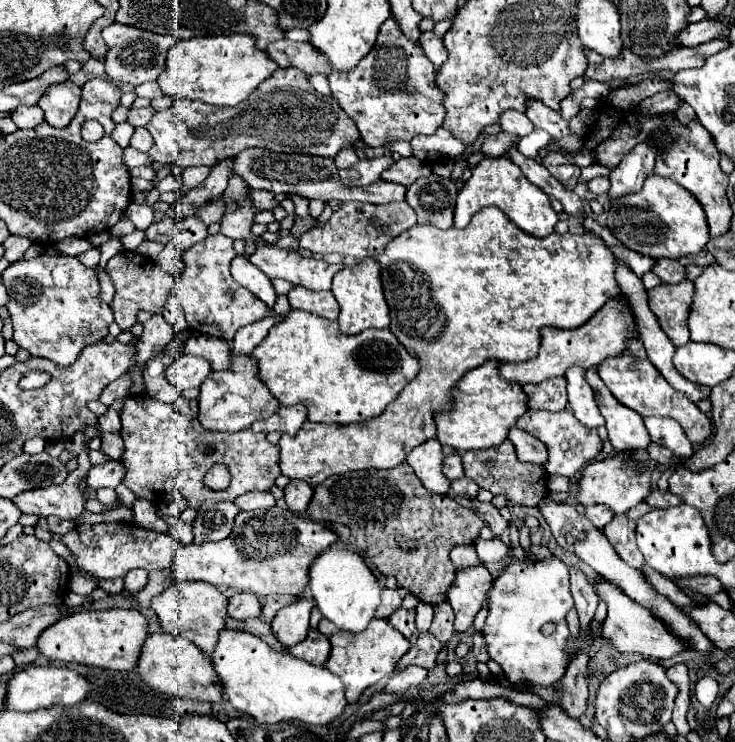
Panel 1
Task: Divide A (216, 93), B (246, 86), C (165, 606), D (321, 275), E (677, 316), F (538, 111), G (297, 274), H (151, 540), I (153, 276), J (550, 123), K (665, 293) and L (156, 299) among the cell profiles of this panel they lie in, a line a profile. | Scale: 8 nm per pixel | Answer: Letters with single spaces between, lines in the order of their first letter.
A B
C
D G
E K
F J
H
I L

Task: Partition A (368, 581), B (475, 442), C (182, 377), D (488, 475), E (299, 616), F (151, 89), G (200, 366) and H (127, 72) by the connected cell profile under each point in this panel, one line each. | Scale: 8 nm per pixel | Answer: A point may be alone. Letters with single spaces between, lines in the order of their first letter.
A
B
C G
D
E
F
H

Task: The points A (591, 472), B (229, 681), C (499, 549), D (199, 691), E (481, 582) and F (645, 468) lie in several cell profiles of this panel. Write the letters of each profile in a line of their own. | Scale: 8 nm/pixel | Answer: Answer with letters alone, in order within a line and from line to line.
A F
B
C
D
E

